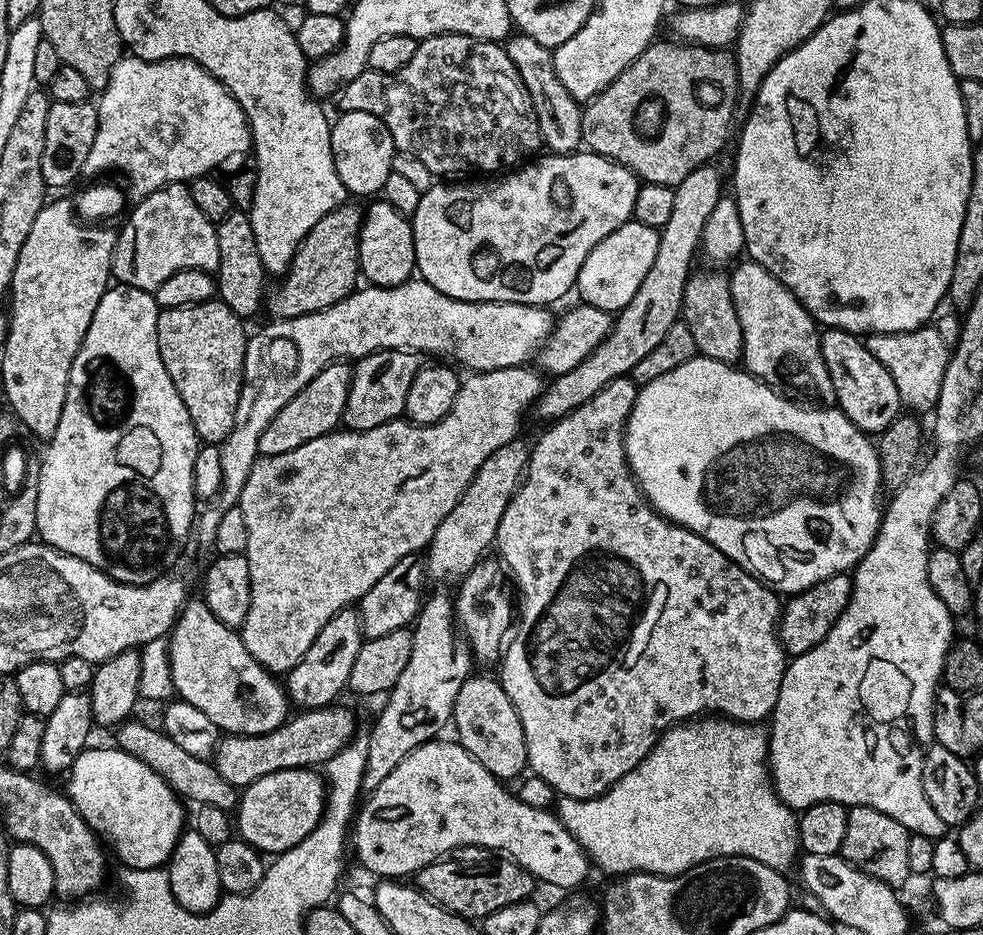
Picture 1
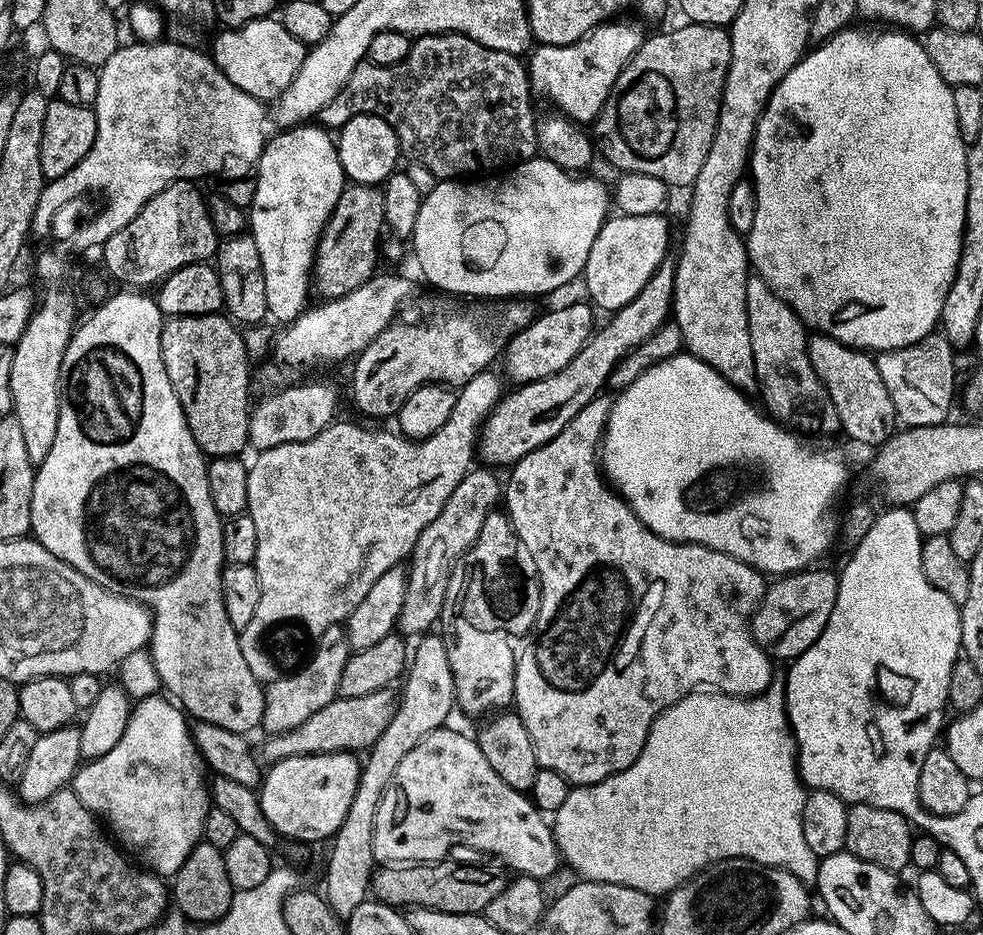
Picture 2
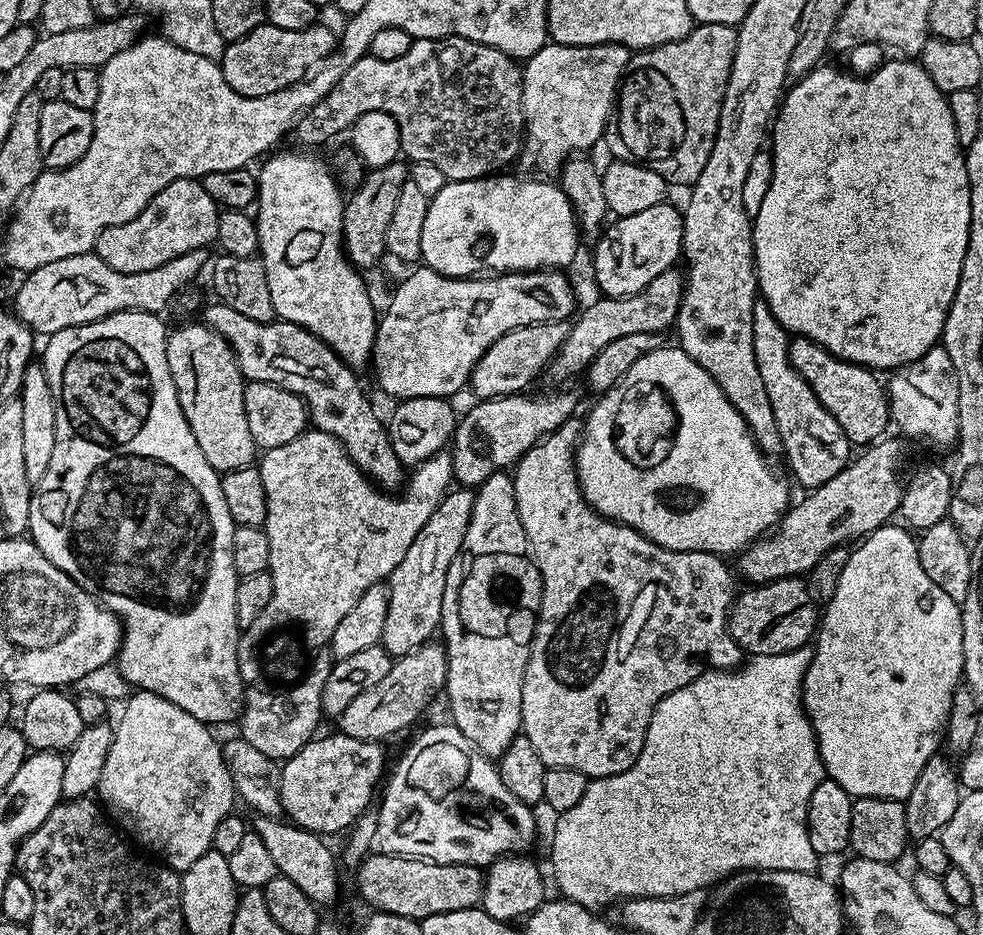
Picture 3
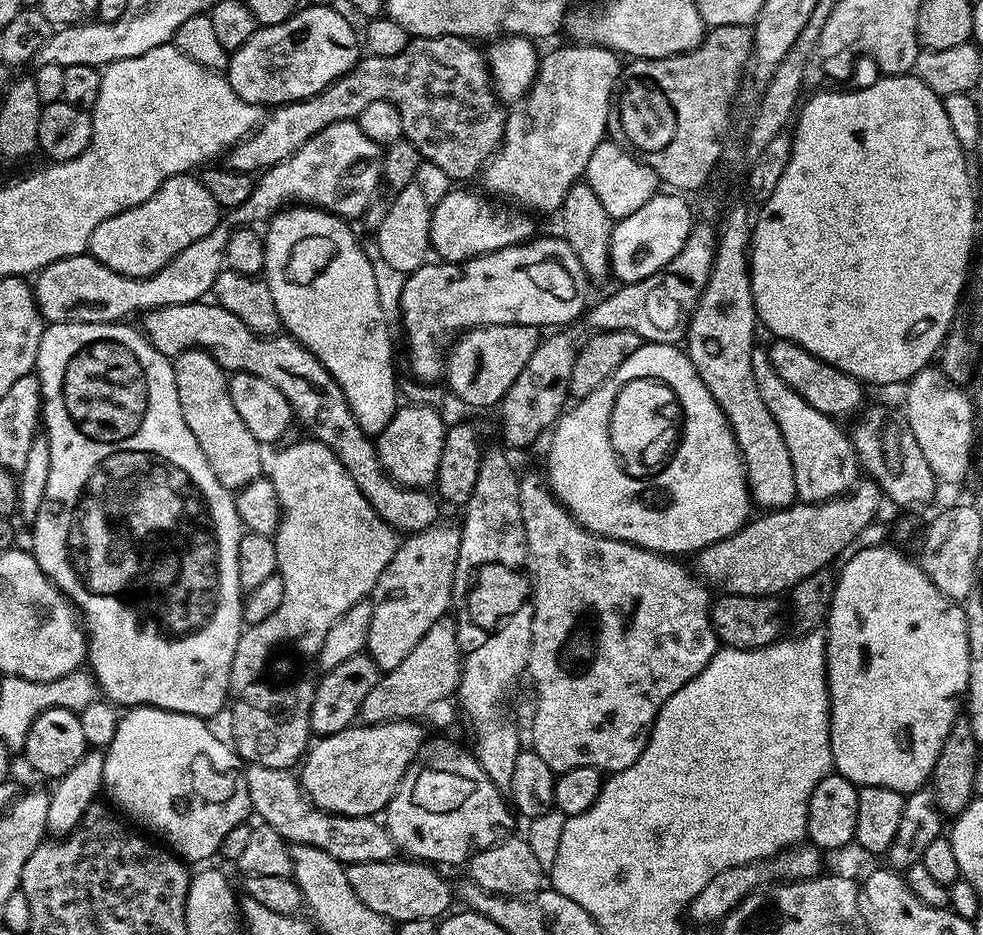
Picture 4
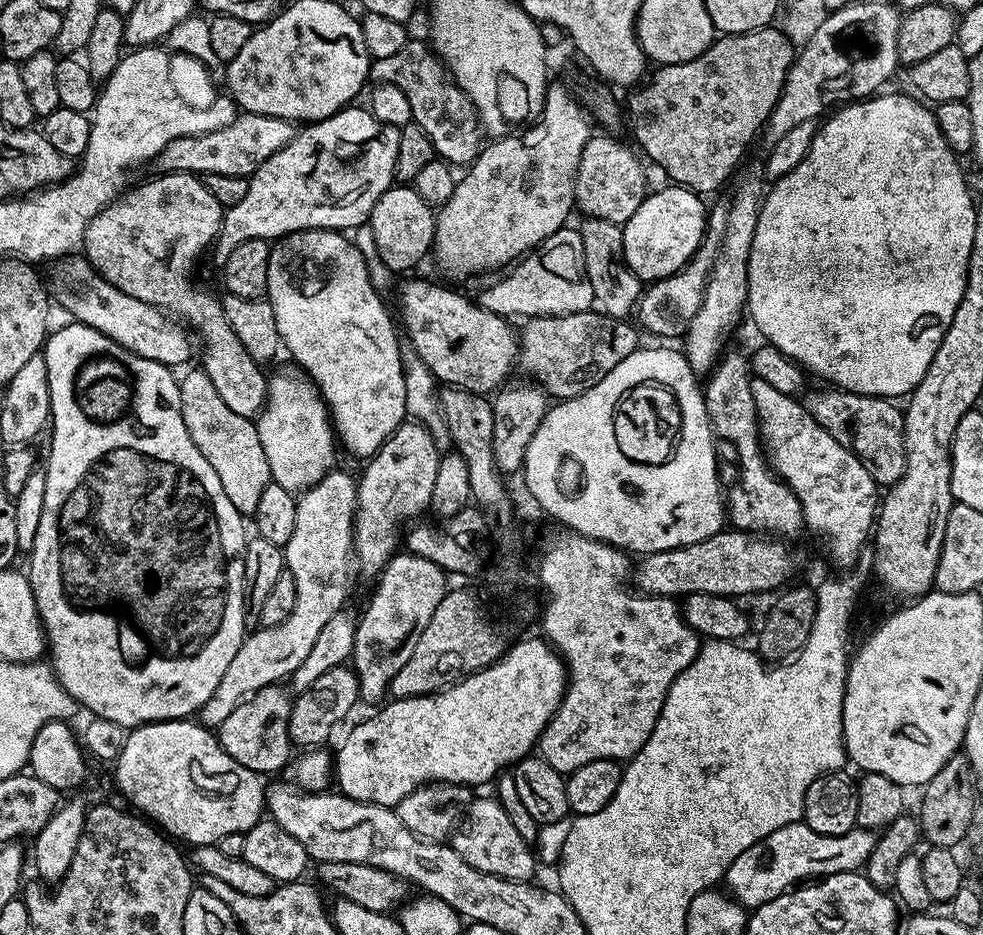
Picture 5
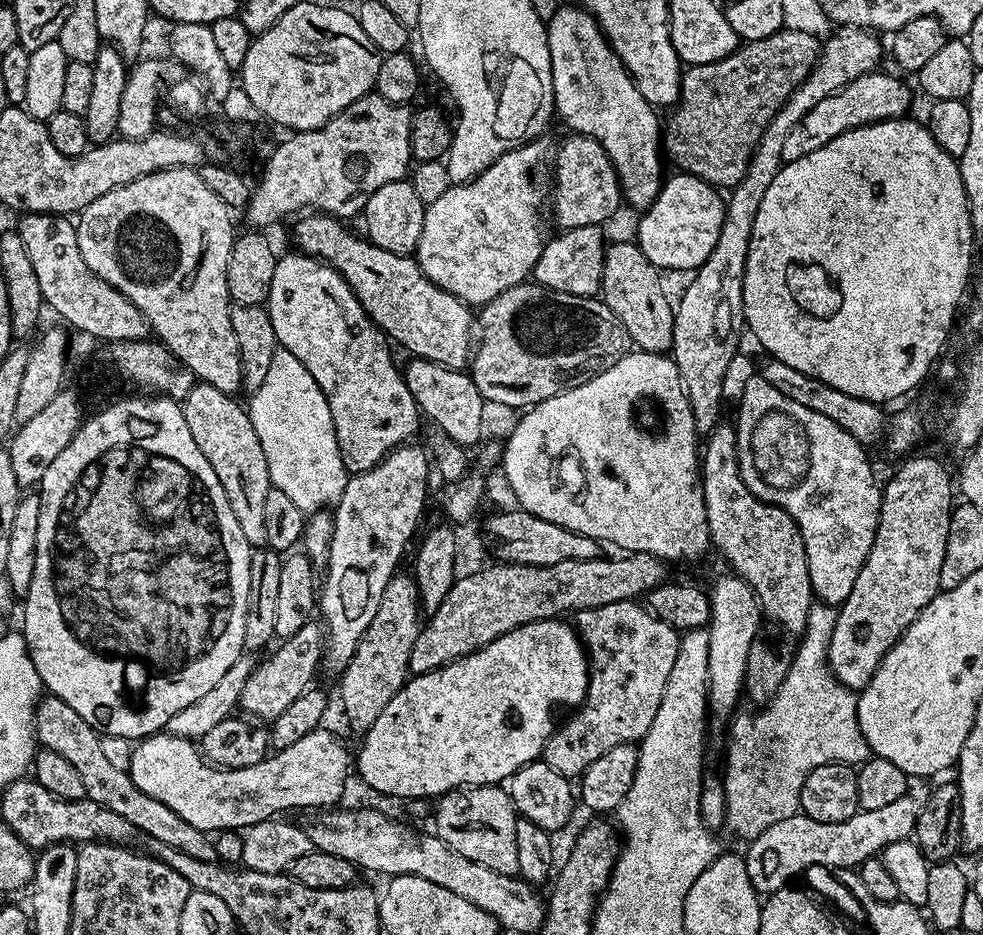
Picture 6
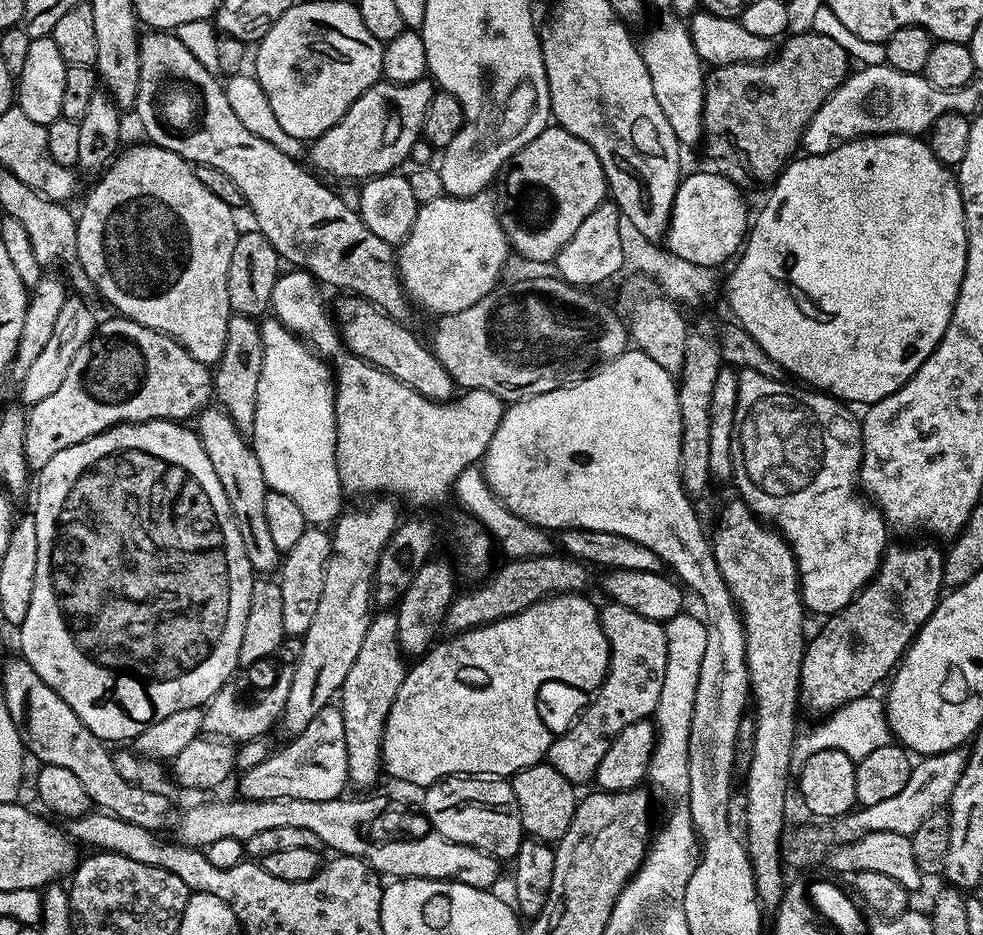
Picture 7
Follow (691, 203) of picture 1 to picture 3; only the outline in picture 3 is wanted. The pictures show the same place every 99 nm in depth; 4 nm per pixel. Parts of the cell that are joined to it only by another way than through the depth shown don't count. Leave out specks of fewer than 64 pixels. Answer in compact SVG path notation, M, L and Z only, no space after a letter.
M548 392L545 396L528 396L517 394L515 396L499 396L493 400L480 400L456 421L456 431L450 441L450 455L452 458L452 479L459 487L477 489L490 474L501 470L508 470L515 465L521 456L536 445L536 441L549 436L562 422L573 419L576 408L576 396L572 392Z

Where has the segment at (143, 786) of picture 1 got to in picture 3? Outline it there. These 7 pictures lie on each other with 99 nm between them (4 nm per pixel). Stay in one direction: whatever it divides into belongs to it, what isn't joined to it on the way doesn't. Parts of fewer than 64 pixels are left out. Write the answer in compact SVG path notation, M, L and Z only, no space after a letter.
M137 691L135 694L129 695L123 708L124 713L121 714L120 721L115 721L114 724L110 754L106 754L106 766L102 766L102 778L100 779L98 789L99 803L103 805L105 809L113 808L113 810L120 815L121 825L119 824L119 827L123 829L125 833L132 832L133 838L136 839L142 847L149 848L152 852L157 852L157 854L161 856L157 857L159 857L167 867L171 868L173 872L183 874L188 871L191 864L198 862L198 858L202 858L202 854L212 851L214 829L218 827L218 822L222 822L222 818L233 815L234 812L234 808L232 808L234 789L232 787L232 779L230 778L230 770L224 761L224 750L221 741L218 742L212 737L213 729L209 727L209 725L202 723L202 721L198 718L194 718L190 714L186 714L186 710L174 706L174 702L170 702L161 696L156 696L152 692Z

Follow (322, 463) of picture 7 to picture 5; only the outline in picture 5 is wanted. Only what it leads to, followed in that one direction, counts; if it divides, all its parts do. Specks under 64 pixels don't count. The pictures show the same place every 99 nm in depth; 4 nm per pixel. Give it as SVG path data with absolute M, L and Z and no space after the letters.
M280 372L269 379L268 400L255 425L262 438L262 450L266 450L266 462L270 462L272 483L299 494L333 467L332 455L338 450L334 424L319 390L303 375Z

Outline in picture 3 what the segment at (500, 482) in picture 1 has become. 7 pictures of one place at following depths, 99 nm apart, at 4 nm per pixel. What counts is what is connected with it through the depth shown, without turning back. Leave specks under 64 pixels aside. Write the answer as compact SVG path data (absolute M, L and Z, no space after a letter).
M456 486L448 491L434 514L430 514L426 526L422 526L418 538L410 542L406 558L402 558L402 562L398 562L398 566L394 566L388 575L388 613L380 643L394 658L415 652L420 645L429 643L435 637L432 635L437 635L442 614L442 594L446 590L446 574L454 558L460 555L475 498L475 491L470 488Z

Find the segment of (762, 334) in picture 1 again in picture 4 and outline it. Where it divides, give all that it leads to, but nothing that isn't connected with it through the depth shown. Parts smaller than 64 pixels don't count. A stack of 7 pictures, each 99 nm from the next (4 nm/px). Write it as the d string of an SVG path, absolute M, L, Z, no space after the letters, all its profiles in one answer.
M753 347L752 365L754 382L758 382L762 402L766 402L770 414L774 414L774 422L778 422L778 430L782 430L786 450L790 450L797 497L804 502L819 502L835 500L837 496L851 492L858 483L858 461L849 433L845 429L843 432L833 417L814 410L810 402L806 402L797 392L790 390L782 378L778 378L778 370L774 370L770 362L767 347Z

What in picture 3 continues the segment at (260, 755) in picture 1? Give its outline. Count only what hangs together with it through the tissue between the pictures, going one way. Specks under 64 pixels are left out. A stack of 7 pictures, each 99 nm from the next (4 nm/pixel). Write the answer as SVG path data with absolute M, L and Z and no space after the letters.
M429 642L420 645L415 652L399 657L393 663L390 674L386 674L386 678L382 678L382 682L378 682L378 686L366 690L366 694L358 694L358 698L354 698L354 702L350 702L350 706L346 706L346 710L342 710L342 714L338 717L339 731L350 738L388 742L395 732L410 727L427 710L428 703L436 696L436 691L444 688L447 673L448 655L444 652L443 643Z

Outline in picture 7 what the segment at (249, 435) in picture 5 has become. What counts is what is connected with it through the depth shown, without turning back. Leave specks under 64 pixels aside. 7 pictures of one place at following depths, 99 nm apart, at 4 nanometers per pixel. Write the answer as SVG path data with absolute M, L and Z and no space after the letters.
M219 406L201 410L200 415L195 417L194 431L210 458L210 466L214 466L214 474L218 474L218 482L222 482L222 490L226 490L226 498L232 507L238 534L242 534L242 546L246 546L246 558L250 558L253 573L275 573L282 563L282 553L278 546L274 546L266 523L266 494L270 489L255 450L245 433Z

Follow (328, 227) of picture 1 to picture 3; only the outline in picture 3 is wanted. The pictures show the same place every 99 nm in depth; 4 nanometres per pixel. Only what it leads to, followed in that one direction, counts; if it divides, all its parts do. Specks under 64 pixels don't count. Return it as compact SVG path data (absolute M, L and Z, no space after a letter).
M399 159L381 168L371 169L359 184L356 192L347 197L344 205L344 247L346 255L357 269L372 268L380 259L385 259L386 226L390 226L390 218L394 214L394 206L398 202L398 193L410 178L410 168Z

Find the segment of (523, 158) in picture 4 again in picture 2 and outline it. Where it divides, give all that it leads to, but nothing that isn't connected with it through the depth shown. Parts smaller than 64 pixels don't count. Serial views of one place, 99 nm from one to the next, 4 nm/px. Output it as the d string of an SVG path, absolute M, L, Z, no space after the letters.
M605 22L573 44L540 44L537 52L531 53L532 61L527 61L533 93L540 95L541 92L552 103L549 105L553 109L563 112L581 126L595 121L614 82L618 82L618 74L622 74L632 55L646 39L638 25L616 23L620 22Z

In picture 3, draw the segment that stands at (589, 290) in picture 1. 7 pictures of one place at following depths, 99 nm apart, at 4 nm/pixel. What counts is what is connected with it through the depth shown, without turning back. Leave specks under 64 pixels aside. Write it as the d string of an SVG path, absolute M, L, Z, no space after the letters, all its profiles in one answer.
M665 202L650 206L650 210L638 210L638 214L613 219L595 244L592 268L596 271L596 284L601 288L601 293L604 296L632 296L654 282L658 274L673 267L676 259L681 259L684 246L681 209L675 208L672 202Z

